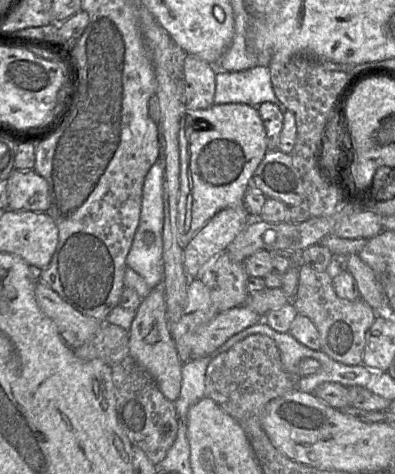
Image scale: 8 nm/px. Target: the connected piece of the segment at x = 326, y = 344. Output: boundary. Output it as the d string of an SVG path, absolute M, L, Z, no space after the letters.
M306 264L299 268L298 289L291 302L300 315L308 317L318 330L321 350L333 360L348 366L362 364L366 344L366 333L372 326L377 313L366 302L348 301L337 296L333 279Z

